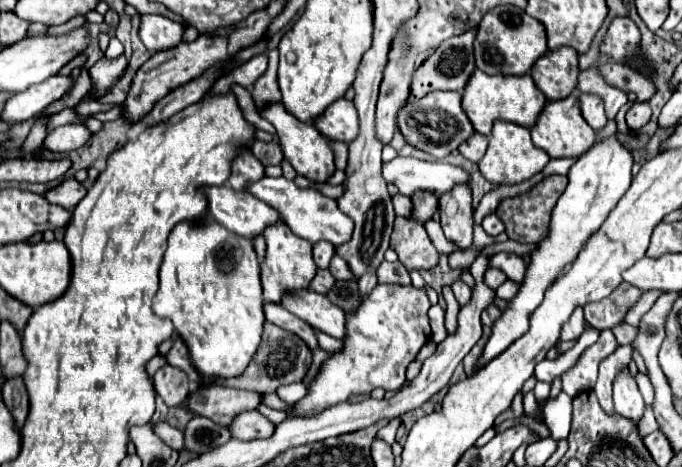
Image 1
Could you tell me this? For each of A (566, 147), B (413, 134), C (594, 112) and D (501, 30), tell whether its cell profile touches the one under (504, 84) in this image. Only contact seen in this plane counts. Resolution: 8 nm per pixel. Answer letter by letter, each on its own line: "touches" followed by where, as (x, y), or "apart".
A: touches (539, 114)
B: touches (466, 114)
C: apart
D: touches (500, 73)

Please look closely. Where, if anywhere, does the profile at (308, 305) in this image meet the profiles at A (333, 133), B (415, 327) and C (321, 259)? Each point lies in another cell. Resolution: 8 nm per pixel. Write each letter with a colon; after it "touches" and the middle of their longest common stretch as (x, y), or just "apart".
A: apart
B: touches (345, 327)
C: apart

